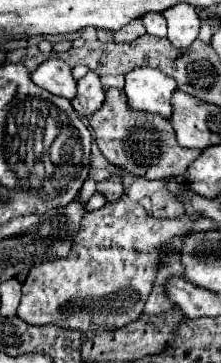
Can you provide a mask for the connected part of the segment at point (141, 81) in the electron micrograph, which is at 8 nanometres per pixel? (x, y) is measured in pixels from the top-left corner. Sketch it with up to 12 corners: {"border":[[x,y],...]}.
{"border":[[159,69],[125,75],[127,103],[135,111],[171,117],[177,83]]}

